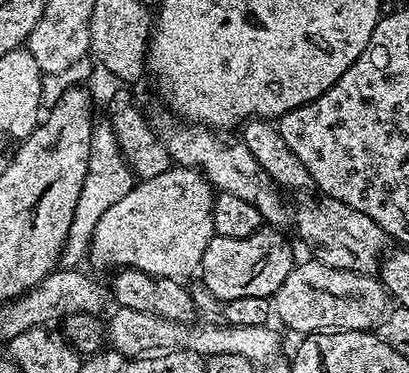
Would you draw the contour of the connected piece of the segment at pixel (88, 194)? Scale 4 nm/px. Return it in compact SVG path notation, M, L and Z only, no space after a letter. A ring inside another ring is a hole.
M101 121L93 128L91 137L91 153L89 154L89 176L83 181L83 189L79 197L79 205L75 205L75 217L71 221L71 229L67 233L65 247L61 250L60 266L65 269L77 269L84 264L89 257L89 246L93 240L95 227L99 225L99 219L115 201L123 201L127 193L133 188L135 176L128 161L117 144L115 133L108 122Z

